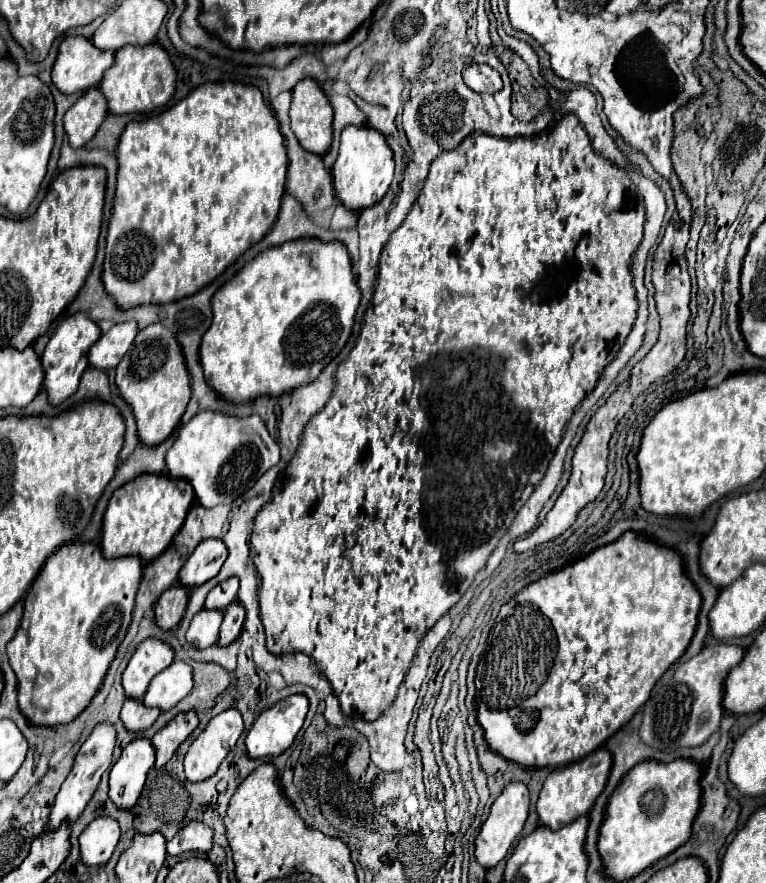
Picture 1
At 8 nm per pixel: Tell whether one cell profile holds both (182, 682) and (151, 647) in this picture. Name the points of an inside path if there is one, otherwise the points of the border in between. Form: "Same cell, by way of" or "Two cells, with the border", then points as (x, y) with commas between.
Two cells, with the border (143, 700), (152, 679), (166, 669), (166, 667), (169, 667), (175, 659)

